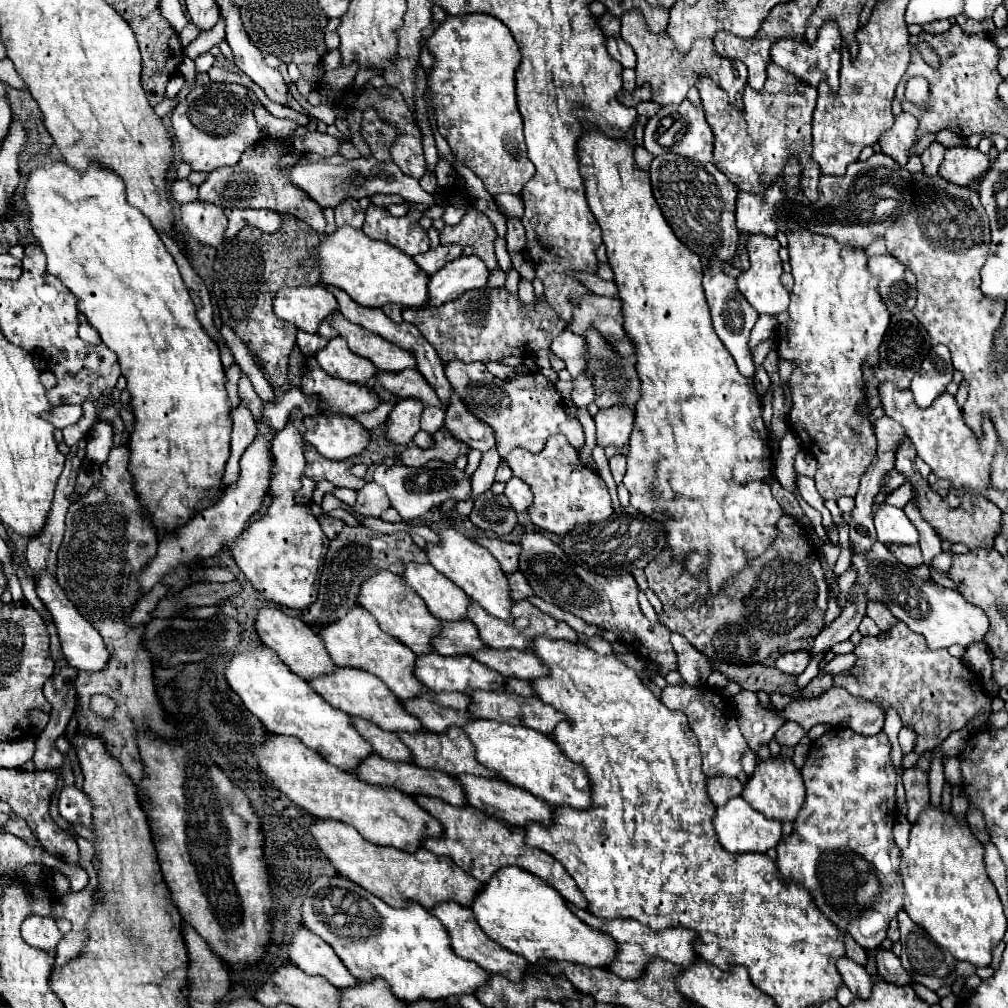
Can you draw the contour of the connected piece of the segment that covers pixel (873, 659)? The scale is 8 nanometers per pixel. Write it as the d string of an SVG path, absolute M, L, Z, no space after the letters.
M898 621L894 625L894 629L890 629L886 633L880 633L876 637L862 637L862 641L854 653L858 655L858 663L850 671L834 675L834 685L846 689L850 695L862 697L862 699L872 701L872 703L880 703L884 711L888 707L894 707L898 711L898 715L902 717L902 723L918 733L916 753L932 751L934 747L938 747L950 733L964 729L966 723L980 709L990 711L992 701L988 699L984 687L976 685L976 677L966 673L960 659L952 657L946 649L930 651L926 647L924 637L918 633L912 633L906 625L902 625L902 621Z

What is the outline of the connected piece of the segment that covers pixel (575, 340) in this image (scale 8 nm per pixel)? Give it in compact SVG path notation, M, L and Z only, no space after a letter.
M566 329L562 335L558 335L552 341L550 349L552 349L552 353L556 353L566 363L566 369L570 371L572 380L586 369L586 357L582 357L582 353L586 353L584 337L574 335L572 331Z

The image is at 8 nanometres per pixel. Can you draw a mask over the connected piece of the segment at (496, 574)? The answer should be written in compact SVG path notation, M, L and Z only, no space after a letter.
M440 529L438 533L442 537L442 543L440 545L432 545L432 543L426 545L426 553L428 553L430 563L442 575L446 575L452 583L462 587L464 593L472 601L476 601L486 613L490 613L498 619L508 619L510 609L514 605L514 599L510 597L510 583L506 583L506 575L500 569L498 561L492 557L492 553L454 529Z

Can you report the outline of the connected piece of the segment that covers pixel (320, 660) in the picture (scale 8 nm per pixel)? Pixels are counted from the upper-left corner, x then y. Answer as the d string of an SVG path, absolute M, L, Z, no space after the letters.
M264 607L258 611L258 621L256 621L256 631L266 647L276 651L276 655L286 661L286 665L304 681L312 681L322 675L334 673L336 665L330 661L330 655L326 653L326 647L322 645L322 639L318 637L316 631L312 631L306 623L302 623L296 617L290 617L278 609Z

